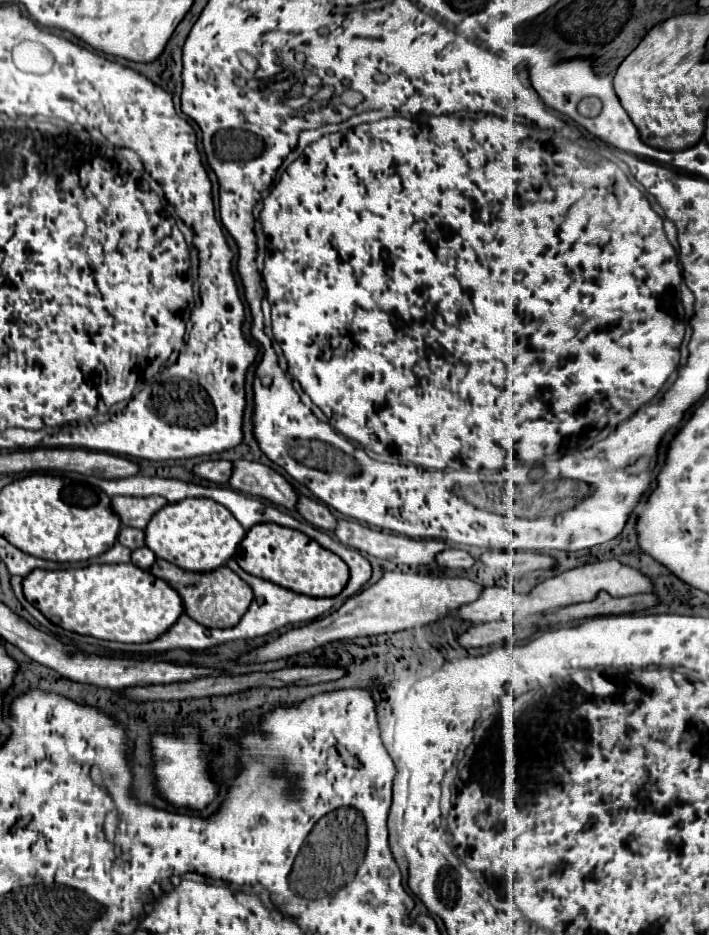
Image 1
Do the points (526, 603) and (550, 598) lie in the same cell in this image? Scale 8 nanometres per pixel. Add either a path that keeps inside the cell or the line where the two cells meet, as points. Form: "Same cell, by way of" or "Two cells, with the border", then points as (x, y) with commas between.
Same cell, by way of (538, 603)

